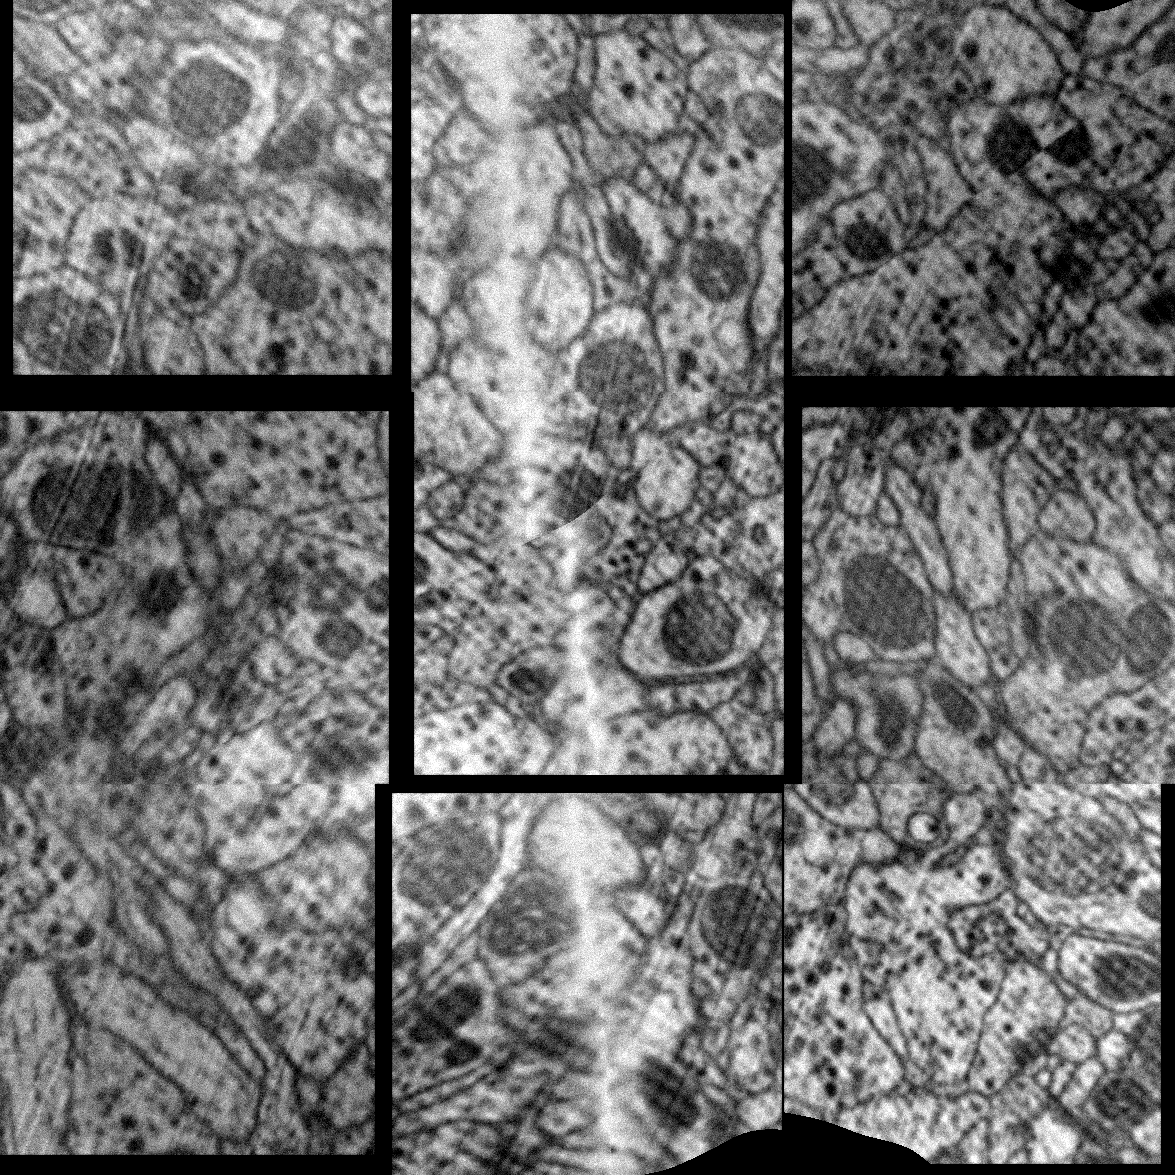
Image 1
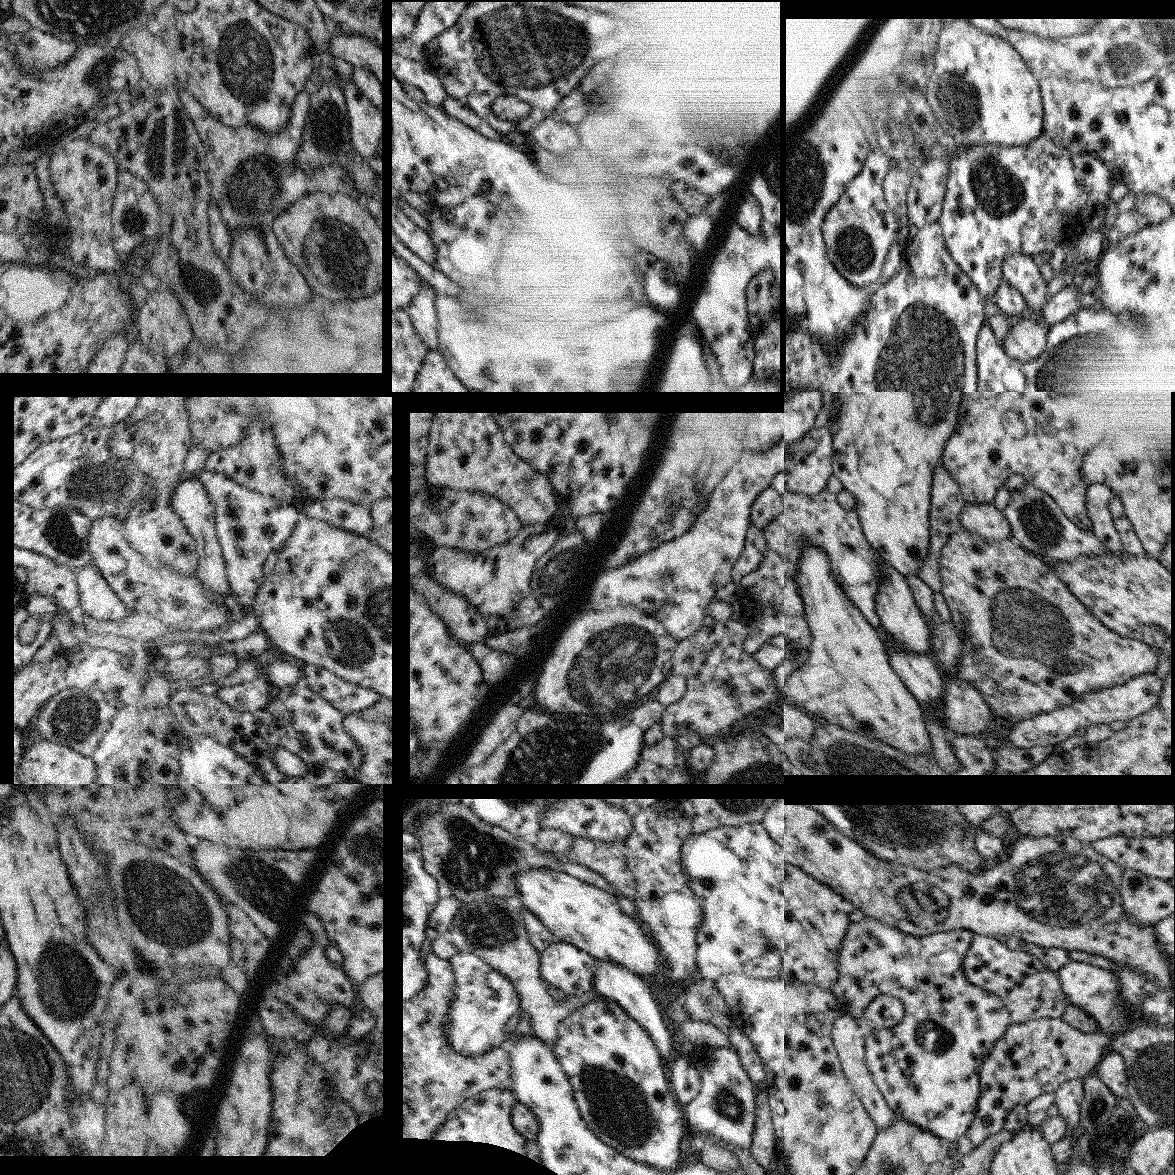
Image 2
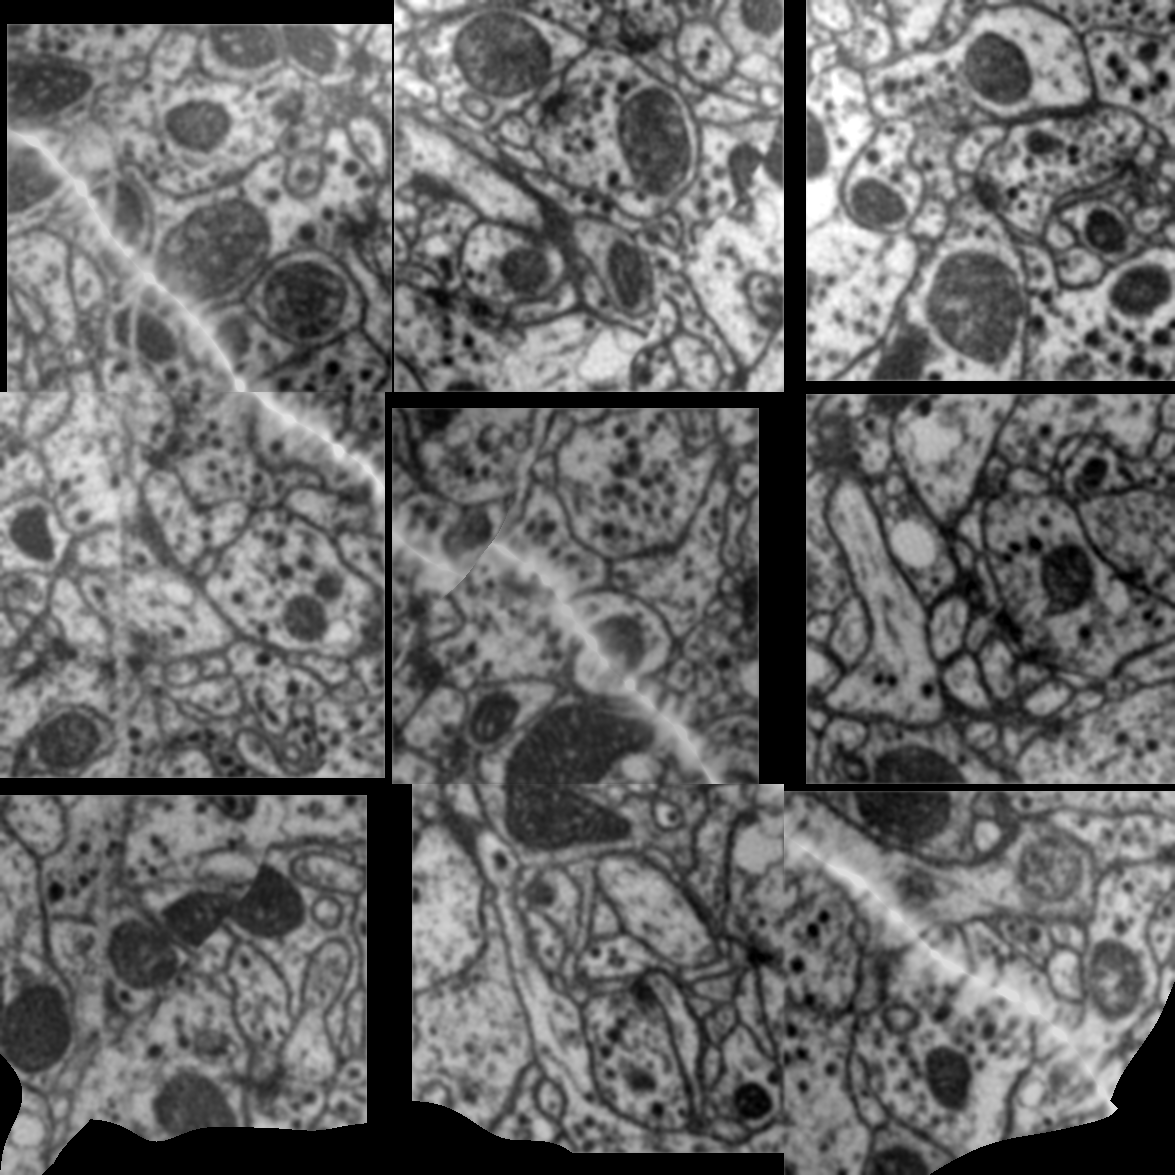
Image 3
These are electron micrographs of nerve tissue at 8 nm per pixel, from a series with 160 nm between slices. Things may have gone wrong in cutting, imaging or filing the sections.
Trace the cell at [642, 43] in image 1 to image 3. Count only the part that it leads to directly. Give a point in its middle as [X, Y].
[618, 130]

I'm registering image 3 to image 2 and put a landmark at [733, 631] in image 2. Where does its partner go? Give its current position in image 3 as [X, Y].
[734, 621]

